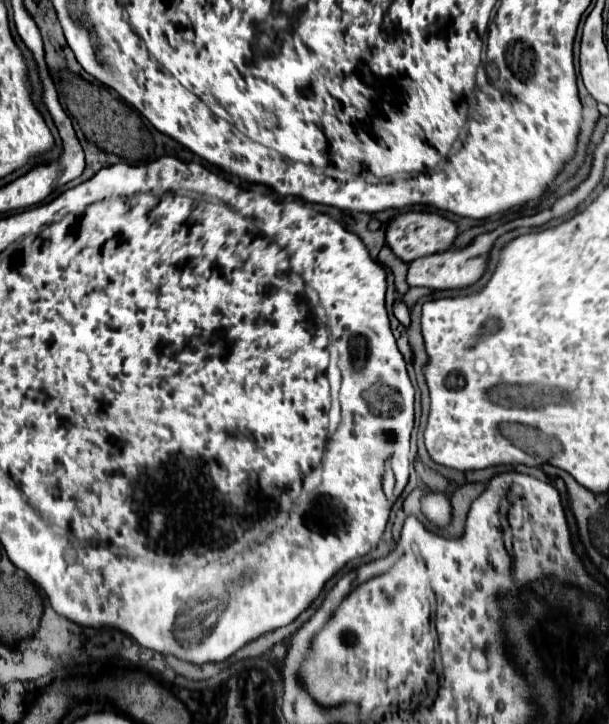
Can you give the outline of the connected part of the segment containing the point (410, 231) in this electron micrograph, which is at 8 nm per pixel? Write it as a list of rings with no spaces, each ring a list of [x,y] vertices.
[[[403,210],[387,226],[387,244],[389,244],[389,248],[407,264],[411,260],[415,260],[415,258],[421,258],[421,256],[431,256],[431,254],[439,254],[439,252],[451,250],[457,236],[459,236],[459,228],[453,222],[449,222],[443,216],[439,216],[439,214]]]

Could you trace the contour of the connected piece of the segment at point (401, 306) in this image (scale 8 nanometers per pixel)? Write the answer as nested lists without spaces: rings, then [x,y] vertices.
[[[397,299],[393,305],[393,314],[406,328],[410,325],[410,311],[401,299]]]

